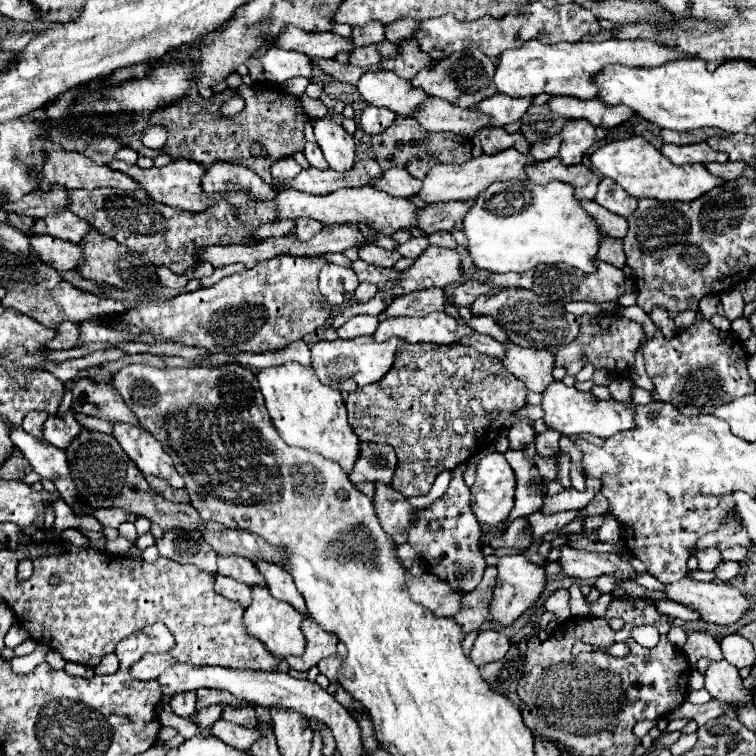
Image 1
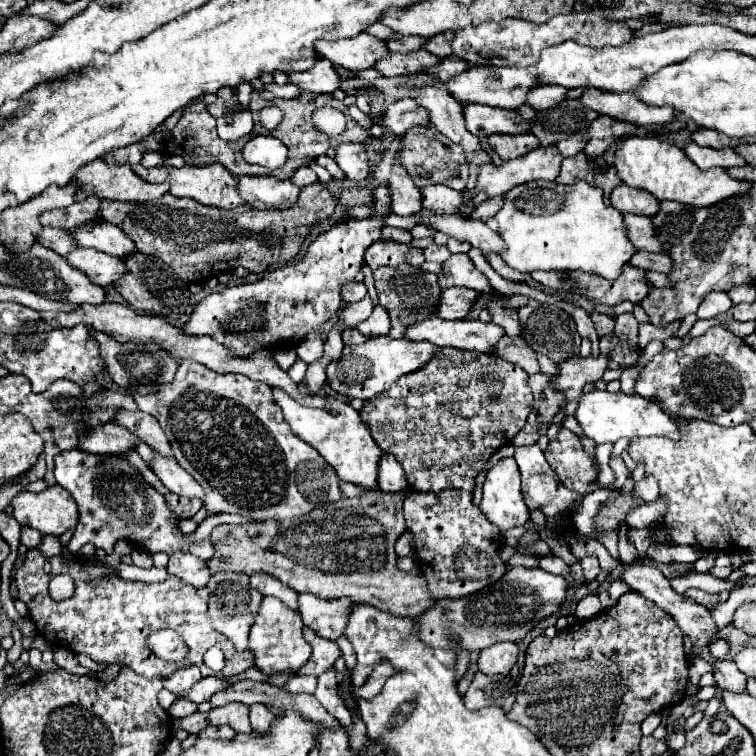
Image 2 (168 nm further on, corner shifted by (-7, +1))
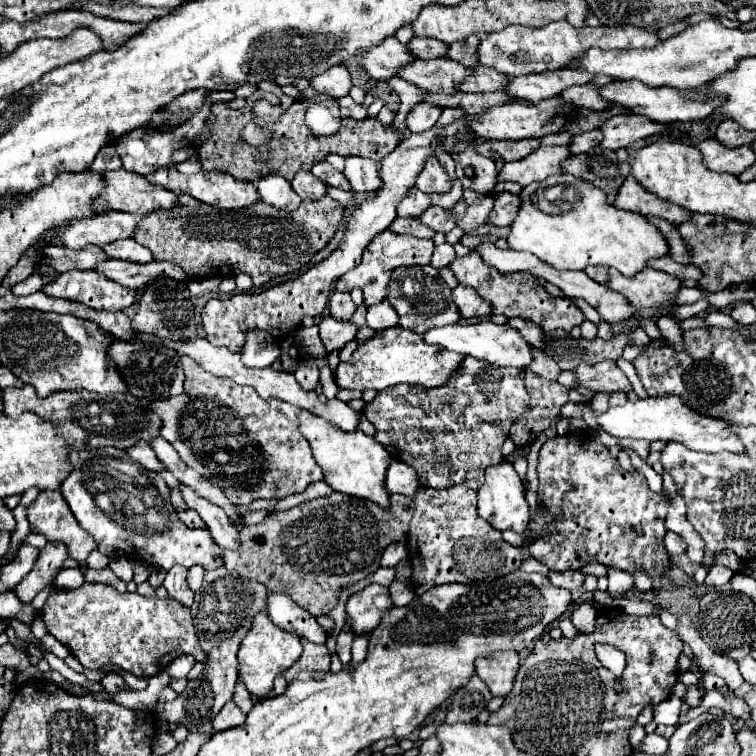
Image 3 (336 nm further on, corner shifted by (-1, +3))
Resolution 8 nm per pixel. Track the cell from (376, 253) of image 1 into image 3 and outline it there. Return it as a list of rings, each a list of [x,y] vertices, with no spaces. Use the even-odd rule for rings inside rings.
[[[386,229],[386,231],[378,233],[370,241],[370,245],[364,249],[362,263],[338,279],[336,289],[338,291],[350,291],[352,287],[360,287],[364,291],[364,303],[366,305],[380,303],[386,297],[386,285],[390,281],[390,273],[402,265],[426,265],[426,263],[430,263],[432,251],[434,251],[432,239],[418,239],[412,235],[396,235],[390,229]]]

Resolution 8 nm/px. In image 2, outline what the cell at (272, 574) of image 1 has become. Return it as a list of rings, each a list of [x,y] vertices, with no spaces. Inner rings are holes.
[[[300,593],[298,605],[300,605],[300,615],[306,627],[314,629],[320,637],[328,641],[336,641],[340,635],[344,635],[354,601],[348,597],[322,601],[316,595]]]

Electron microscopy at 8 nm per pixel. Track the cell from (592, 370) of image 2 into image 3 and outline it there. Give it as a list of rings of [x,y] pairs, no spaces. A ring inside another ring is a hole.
[[[598,361],[590,365],[580,365],[576,371],[576,383],[592,391],[630,391],[630,381],[616,367],[614,361]]]

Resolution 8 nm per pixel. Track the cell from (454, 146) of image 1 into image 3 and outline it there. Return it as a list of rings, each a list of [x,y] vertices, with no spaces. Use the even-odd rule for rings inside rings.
[[[436,155],[430,157],[430,161],[426,161],[426,165],[422,169],[422,175],[418,175],[416,187],[422,193],[426,193],[426,195],[432,195],[432,193],[448,193],[452,189],[452,179],[444,171],[444,167],[440,165],[440,161],[438,161]]]

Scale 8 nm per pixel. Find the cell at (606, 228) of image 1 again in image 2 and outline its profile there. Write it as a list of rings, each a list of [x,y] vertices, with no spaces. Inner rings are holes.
[[[624,215],[624,223],[628,227],[628,237],[632,237],[634,247],[652,251],[652,253],[666,253],[670,251],[668,243],[658,241],[656,229],[650,217],[644,215]]]

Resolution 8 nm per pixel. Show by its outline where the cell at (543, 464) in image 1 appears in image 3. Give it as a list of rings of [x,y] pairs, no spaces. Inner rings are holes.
[[[558,435],[548,439],[540,449],[538,459],[538,513],[528,525],[526,545],[534,559],[548,565],[552,571],[580,569],[582,565],[600,561],[606,567],[614,565],[628,573],[646,571],[650,577],[662,575],[670,567],[670,559],[662,545],[664,519],[668,503],[662,493],[652,493],[644,475],[630,475],[620,463],[608,455],[608,449],[592,441],[582,441],[574,435]]]

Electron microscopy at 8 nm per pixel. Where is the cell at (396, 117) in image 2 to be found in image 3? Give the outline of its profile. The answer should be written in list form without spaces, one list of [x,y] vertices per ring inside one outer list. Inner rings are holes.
[[[418,103],[408,115],[406,115],[406,127],[410,133],[422,133],[426,129],[432,129],[434,123],[438,121],[442,109],[428,105],[428,103]]]

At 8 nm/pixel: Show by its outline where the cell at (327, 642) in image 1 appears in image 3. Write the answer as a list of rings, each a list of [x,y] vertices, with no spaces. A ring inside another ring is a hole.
[[[302,637],[302,645],[304,645],[302,657],[290,669],[286,669],[286,673],[284,673],[284,677],[288,681],[298,677],[298,673],[302,673],[302,671],[322,671],[322,673],[326,673],[330,669],[330,653],[324,645],[316,645],[312,641],[306,641],[304,637]]]

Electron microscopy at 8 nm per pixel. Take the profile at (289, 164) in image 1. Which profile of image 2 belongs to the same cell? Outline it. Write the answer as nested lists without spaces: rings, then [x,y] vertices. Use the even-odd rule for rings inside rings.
[[[300,167],[300,169],[294,173],[292,181],[294,181],[298,187],[306,187],[306,185],[310,185],[310,183],[316,183],[318,177],[316,177],[316,173],[314,173],[310,167]]]

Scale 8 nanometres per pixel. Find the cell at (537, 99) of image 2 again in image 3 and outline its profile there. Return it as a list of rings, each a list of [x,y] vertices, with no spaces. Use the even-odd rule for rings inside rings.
[[[572,85],[568,89],[564,89],[560,95],[556,95],[558,99],[566,101],[566,103],[572,103],[576,107],[586,107],[586,109],[606,109],[610,103],[604,101],[600,95],[598,95],[598,87],[594,85]]]

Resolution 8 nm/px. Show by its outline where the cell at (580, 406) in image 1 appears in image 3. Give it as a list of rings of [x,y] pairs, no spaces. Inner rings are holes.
[[[646,397],[636,401],[626,401],[624,405],[610,405],[608,411],[592,411],[594,421],[600,431],[618,437],[618,439],[646,439],[646,441],[678,441],[692,451],[706,451],[706,453],[720,453],[720,451],[734,451],[740,453],[744,445],[728,431],[726,421],[700,415],[698,411],[690,409],[680,397]]]

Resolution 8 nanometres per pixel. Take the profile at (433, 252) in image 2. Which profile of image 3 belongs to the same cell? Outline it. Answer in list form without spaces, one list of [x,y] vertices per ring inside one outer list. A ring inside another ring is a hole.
[[[448,243],[436,245],[436,247],[434,247],[434,253],[432,253],[432,265],[434,265],[436,269],[448,267],[454,257],[456,257],[456,253],[454,253],[454,247],[452,247],[452,245],[448,245]]]

